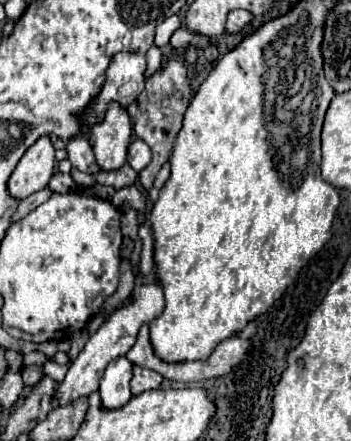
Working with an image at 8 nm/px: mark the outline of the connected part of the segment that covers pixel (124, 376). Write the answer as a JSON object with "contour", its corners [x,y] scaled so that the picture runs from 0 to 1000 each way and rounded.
{"contour":[[[333,810],[305,828],[282,873],[282,896],[305,927],[345,927],[373,905],[373,832],[379,828],[362,810]]]}

